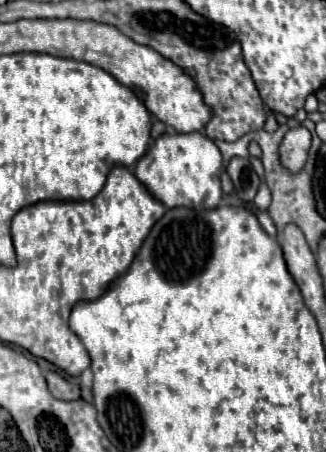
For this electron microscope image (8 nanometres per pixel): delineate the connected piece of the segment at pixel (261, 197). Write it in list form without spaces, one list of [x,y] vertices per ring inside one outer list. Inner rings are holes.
[[[262,181],[260,187],[258,187],[258,191],[256,191],[254,205],[256,205],[260,211],[266,211],[266,209],[268,209],[268,203],[270,203],[270,189],[266,187],[266,181]]]

